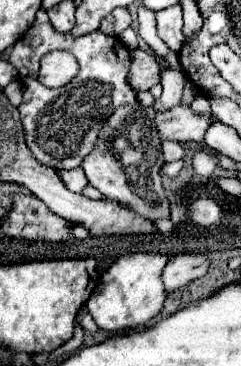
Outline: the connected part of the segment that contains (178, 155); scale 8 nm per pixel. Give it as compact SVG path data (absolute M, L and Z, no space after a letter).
M163 140L162 141L162 154L164 163L183 159L185 151L180 146L179 142Z

